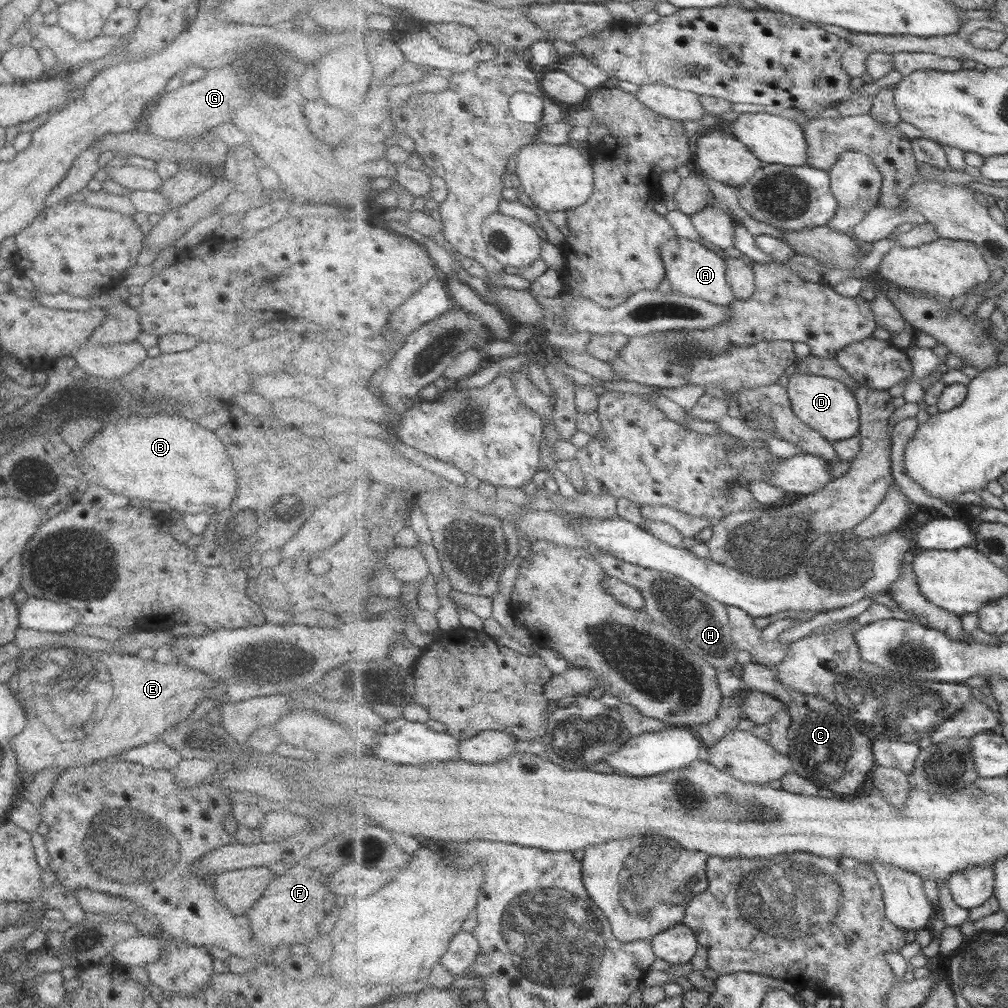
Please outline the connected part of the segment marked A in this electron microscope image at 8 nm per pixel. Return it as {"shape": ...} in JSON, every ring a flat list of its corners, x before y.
{"shape":[[680,235,665,243,662,250,666,263,666,276,672,283,673,292,693,296,720,305,731,305,737,299,733,285,730,284,728,263,712,250,703,246,701,242,694,242]]}

